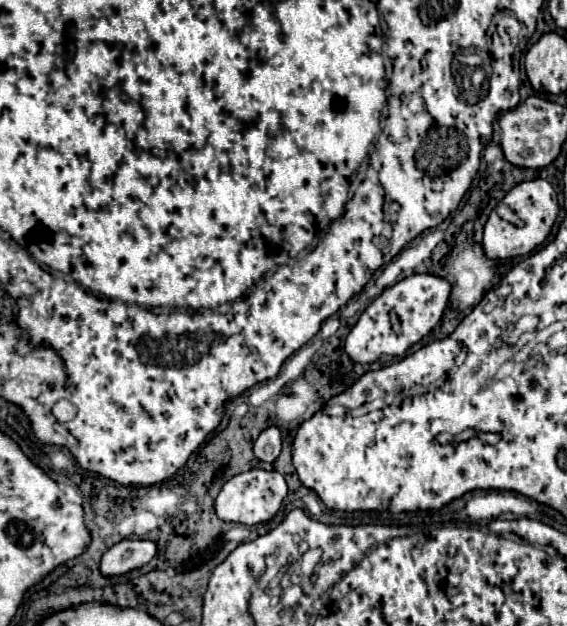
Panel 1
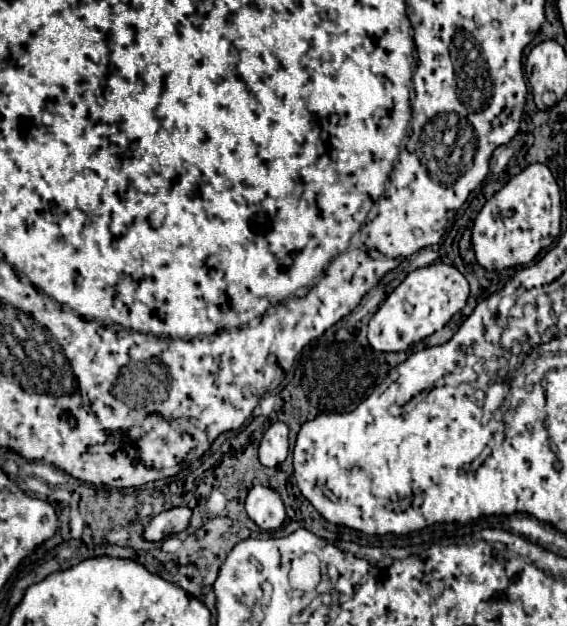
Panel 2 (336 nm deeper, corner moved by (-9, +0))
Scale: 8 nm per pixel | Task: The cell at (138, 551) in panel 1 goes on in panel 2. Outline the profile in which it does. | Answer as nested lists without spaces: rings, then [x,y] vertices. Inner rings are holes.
[[[175,507],[175,509],[163,511],[149,521],[149,525],[145,529],[145,539],[147,541],[163,541],[165,537],[187,529],[189,519],[191,519],[189,507]]]

